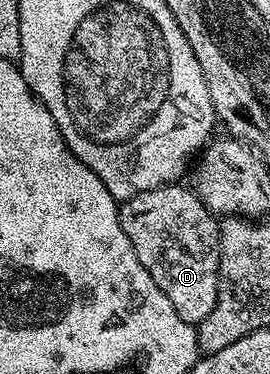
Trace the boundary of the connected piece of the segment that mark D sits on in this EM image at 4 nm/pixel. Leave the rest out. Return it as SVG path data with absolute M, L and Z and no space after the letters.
M171 184L152 188L148 192L140 192L136 196L125 199L119 205L120 228L124 228L124 236L132 240L132 248L136 248L136 256L144 268L148 268L148 276L156 280L156 288L172 300L172 308L180 312L180 320L191 324L203 322L216 308L216 292L218 291L218 273L220 272L220 236L218 235L219 219L211 214L193 189L182 187L182 184Z

